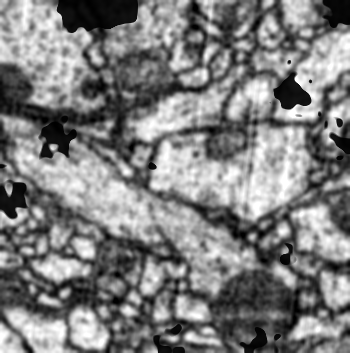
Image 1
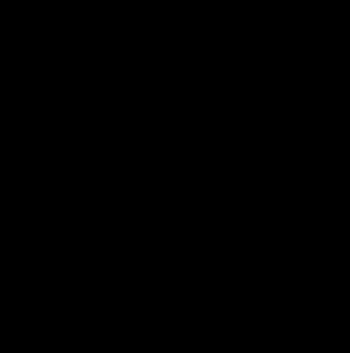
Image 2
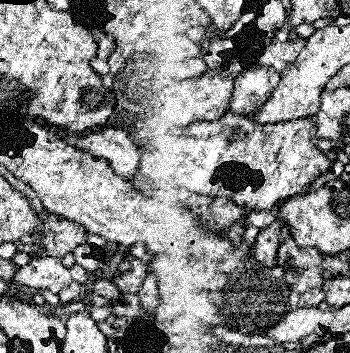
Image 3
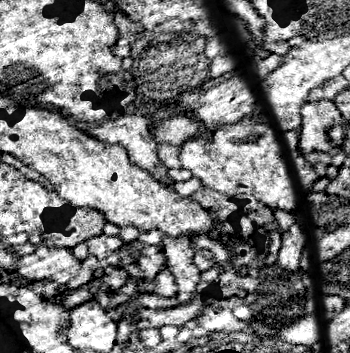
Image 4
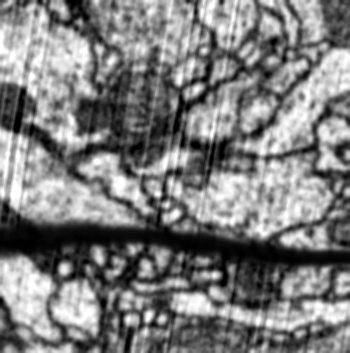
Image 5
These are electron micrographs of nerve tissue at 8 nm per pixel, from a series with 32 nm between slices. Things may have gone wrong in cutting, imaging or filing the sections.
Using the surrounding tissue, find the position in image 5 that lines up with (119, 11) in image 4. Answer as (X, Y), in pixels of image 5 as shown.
(97, 36)

